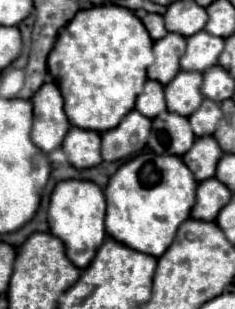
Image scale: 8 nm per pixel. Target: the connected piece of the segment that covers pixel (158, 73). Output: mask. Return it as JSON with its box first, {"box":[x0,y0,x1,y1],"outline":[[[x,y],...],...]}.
{"box":[147,33,185,85],"outline":[[[167,33],[161,41],[153,43],[155,63],[147,69],[147,77],[167,85],[179,73],[179,59],[185,53],[185,37]]]}

